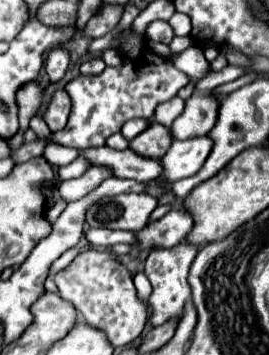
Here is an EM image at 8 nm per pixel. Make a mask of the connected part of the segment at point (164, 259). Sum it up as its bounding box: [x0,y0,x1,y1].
[145,243,197,327]

